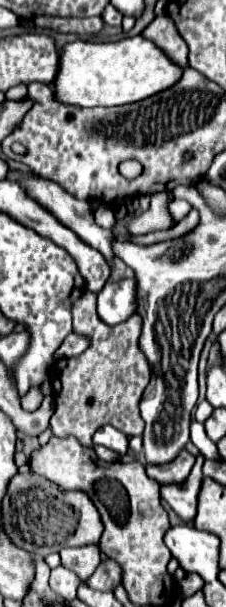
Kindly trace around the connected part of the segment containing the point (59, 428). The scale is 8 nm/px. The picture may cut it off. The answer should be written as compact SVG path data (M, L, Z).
M85 291L73 305L73 331L87 335L91 345L85 353L61 359L51 371L55 411L51 417L53 435L77 437L81 445L92 447L93 433L103 425L113 425L125 435L141 435L139 401L149 383L149 363L139 349L141 317L135 313L125 323L105 325L95 311L97 295Z

